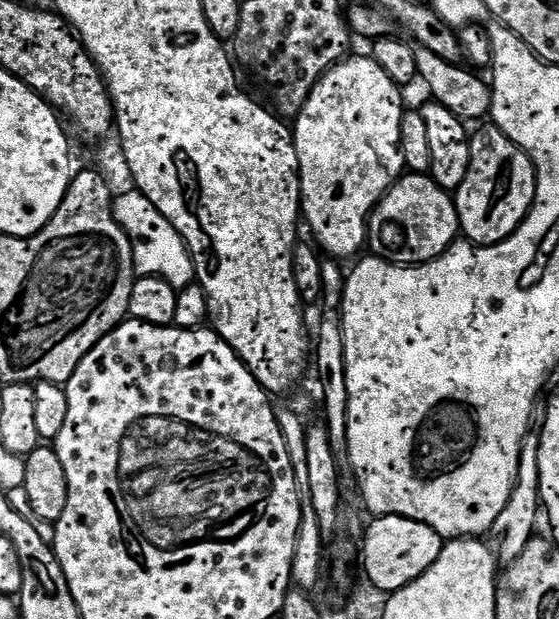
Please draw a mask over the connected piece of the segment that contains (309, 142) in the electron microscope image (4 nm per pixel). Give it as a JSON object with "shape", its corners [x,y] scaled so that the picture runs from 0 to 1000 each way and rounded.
{"shape":[[[628,89],[608,99],[606,103],[597,105],[596,110],[567,132],[553,153],[553,160],[542,168],[542,178],[535,183],[533,189],[526,191],[524,213],[528,216],[528,242],[531,244],[531,257],[535,258],[538,344],[546,352],[547,368],[549,363],[556,368],[558,380],[555,378],[555,381],[562,384],[569,401],[576,404],[587,417],[615,418],[614,415],[628,415],[626,418],[635,418],[651,407],[648,402],[653,402],[660,389],[660,359],[664,355],[665,341],[676,334],[687,315],[705,302],[707,294],[723,284],[725,268],[721,265],[721,252],[714,242],[714,233],[717,231],[717,192],[725,181],[725,171],[721,171],[721,157],[714,150],[719,150],[716,139],[707,137],[703,128],[696,128],[696,121],[689,121],[689,115],[682,115],[682,108],[671,100],[669,90],[633,92],[633,89]]]}

